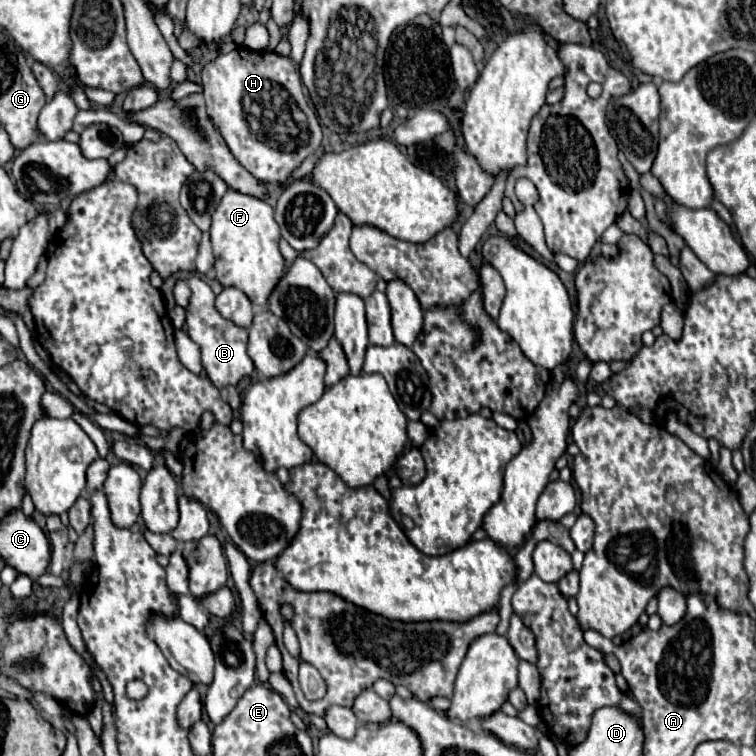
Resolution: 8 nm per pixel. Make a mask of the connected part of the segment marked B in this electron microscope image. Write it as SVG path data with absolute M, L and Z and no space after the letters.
M192 276L188 280L190 290L192 290L192 298L190 298L190 306L186 310L186 326L188 326L188 336L200 346L202 350L202 366L208 374L208 378L218 386L236 386L244 376L250 376L254 370L254 364L250 360L250 356L246 354L246 344L248 344L248 332L244 328L234 326L230 320L224 320L218 310L214 308L214 292L210 290L210 286L198 278Z

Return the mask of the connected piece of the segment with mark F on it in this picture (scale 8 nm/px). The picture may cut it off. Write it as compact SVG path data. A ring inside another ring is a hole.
M228 190L212 216L210 240L216 256L216 280L222 286L234 286L246 292L252 304L266 306L274 284L278 284L278 280L284 276L284 258L278 248L280 228L274 220L272 206L254 196Z

